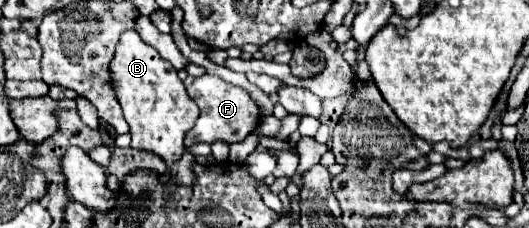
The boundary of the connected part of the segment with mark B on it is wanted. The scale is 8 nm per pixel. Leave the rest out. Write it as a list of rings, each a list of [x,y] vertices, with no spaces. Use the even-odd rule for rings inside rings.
[[[131,30],[121,34],[115,58],[111,60],[111,74],[123,116],[131,126],[131,148],[157,154],[173,174],[173,164],[181,160],[187,150],[185,134],[195,126],[195,118],[199,118],[199,108],[187,96],[177,70]]]

